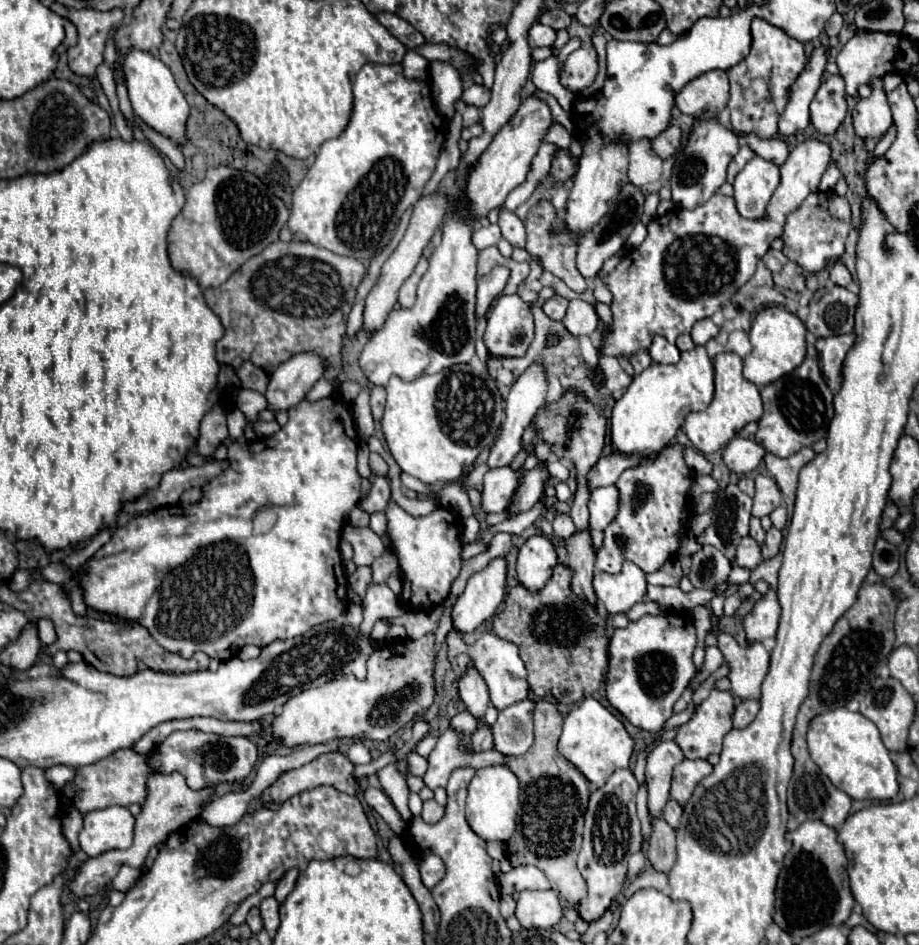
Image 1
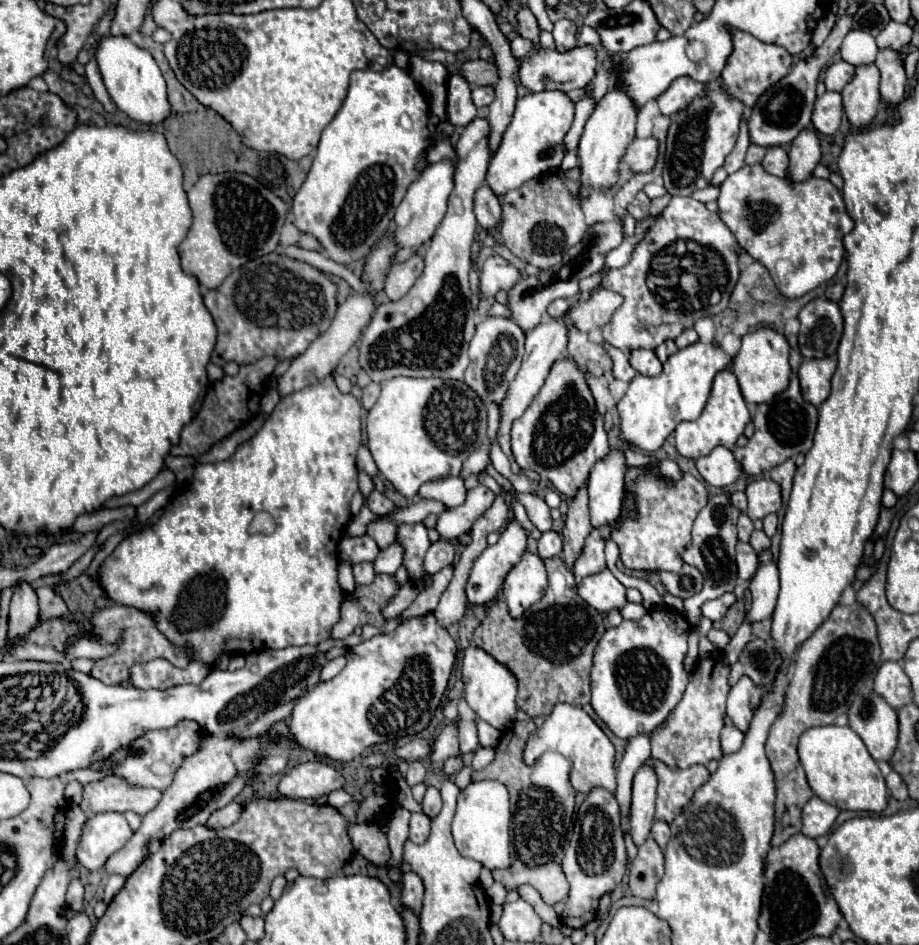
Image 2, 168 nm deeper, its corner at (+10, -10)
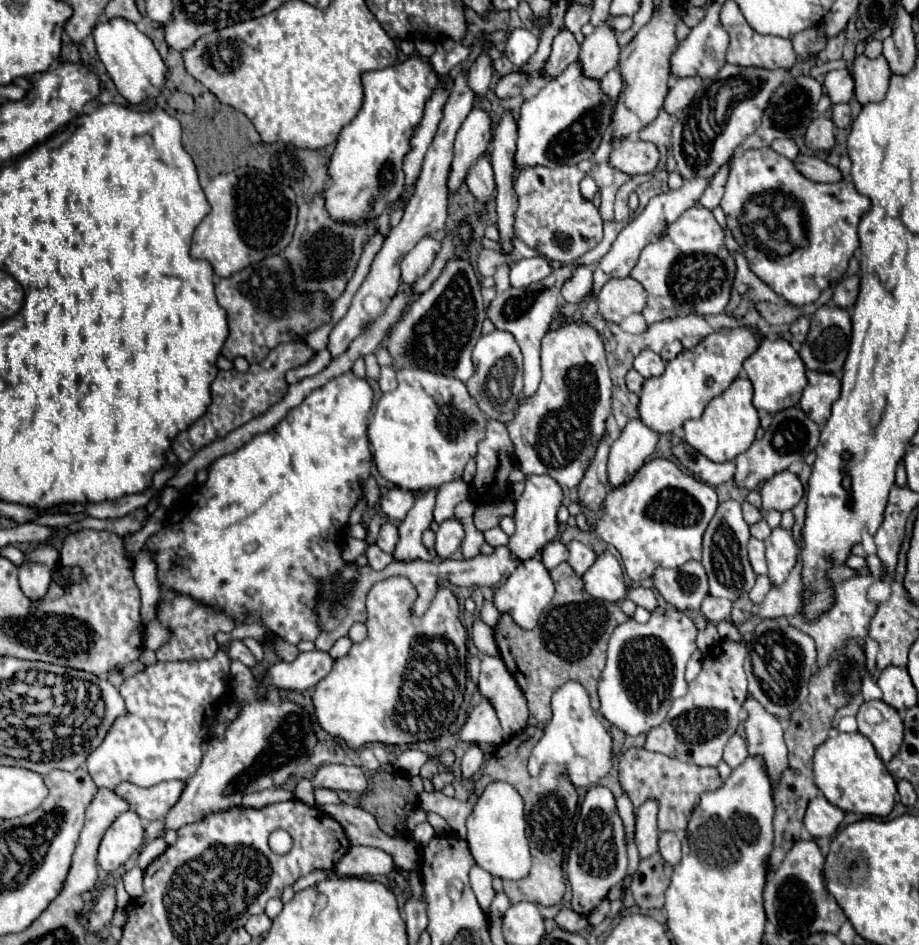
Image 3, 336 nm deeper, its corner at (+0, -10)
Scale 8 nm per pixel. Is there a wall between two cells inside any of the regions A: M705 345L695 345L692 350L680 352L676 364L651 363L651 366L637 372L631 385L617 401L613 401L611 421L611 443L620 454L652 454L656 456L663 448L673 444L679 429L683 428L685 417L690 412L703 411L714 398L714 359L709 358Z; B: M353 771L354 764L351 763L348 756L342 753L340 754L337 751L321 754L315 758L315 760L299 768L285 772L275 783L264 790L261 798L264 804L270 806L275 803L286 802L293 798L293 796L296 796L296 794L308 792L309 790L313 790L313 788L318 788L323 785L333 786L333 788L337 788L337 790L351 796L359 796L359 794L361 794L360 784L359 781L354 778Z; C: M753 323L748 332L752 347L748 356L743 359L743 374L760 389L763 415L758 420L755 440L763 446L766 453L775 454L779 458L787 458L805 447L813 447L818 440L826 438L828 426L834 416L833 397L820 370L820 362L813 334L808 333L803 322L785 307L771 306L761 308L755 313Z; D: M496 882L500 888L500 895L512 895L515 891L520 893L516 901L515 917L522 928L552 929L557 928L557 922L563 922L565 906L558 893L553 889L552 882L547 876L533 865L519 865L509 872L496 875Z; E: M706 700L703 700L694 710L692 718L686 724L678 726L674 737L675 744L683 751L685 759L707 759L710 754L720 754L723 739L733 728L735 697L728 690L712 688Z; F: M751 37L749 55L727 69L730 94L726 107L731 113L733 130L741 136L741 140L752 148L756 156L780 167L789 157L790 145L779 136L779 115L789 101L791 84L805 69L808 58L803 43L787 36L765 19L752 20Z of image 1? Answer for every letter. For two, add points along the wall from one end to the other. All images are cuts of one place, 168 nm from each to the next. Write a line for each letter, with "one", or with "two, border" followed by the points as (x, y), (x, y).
A: one
B: one
C: two, border (807, 332), (802, 361), (789, 373), (759, 388)
D: two, border (552, 888), (528, 888), (520, 893)
E: one
F: two, border (741, 136), (747, 133), (754, 133), (762, 138), (778, 136)

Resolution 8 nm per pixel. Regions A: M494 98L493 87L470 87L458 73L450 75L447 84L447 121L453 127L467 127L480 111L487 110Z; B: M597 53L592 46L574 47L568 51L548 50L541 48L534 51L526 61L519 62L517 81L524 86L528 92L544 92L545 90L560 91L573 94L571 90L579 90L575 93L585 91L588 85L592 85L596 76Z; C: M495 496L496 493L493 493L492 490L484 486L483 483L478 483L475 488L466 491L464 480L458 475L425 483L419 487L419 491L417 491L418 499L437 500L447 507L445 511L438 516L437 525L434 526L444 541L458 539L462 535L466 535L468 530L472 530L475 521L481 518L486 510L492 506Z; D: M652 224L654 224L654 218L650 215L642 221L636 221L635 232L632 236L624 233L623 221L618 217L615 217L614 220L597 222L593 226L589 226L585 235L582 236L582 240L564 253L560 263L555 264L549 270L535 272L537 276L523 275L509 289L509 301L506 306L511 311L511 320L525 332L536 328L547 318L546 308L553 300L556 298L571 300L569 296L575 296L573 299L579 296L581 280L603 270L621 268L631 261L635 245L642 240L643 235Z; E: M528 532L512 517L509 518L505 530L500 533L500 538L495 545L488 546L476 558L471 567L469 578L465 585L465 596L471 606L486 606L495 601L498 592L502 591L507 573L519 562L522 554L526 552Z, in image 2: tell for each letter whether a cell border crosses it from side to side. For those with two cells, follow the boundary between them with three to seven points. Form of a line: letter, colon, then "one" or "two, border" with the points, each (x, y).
A: two, border (472, 87), (470, 90), (471, 101), (480, 110)
B: one
C: two, border (466, 491), (465, 498), (458, 505), (447, 508)
D: two, border (625, 234), (620, 243), (605, 257), (603, 269)
E: one

